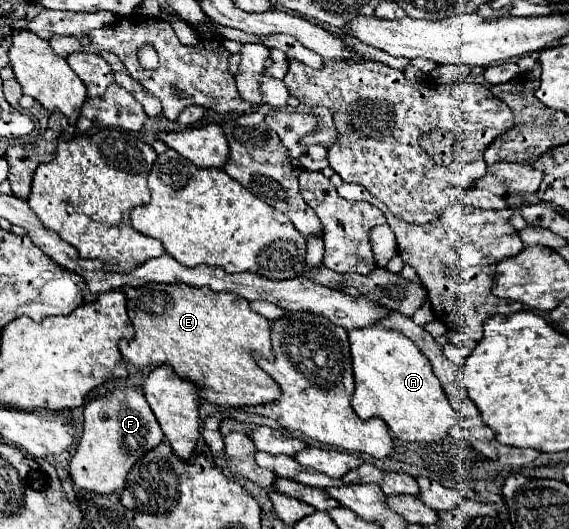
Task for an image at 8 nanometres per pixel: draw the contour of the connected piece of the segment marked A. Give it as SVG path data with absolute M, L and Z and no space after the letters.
M368 326L348 332L352 342L354 368L354 402L352 408L362 420L382 418L390 432L404 442L440 442L460 422L458 412L448 402L440 380L436 378L428 358L404 334Z

